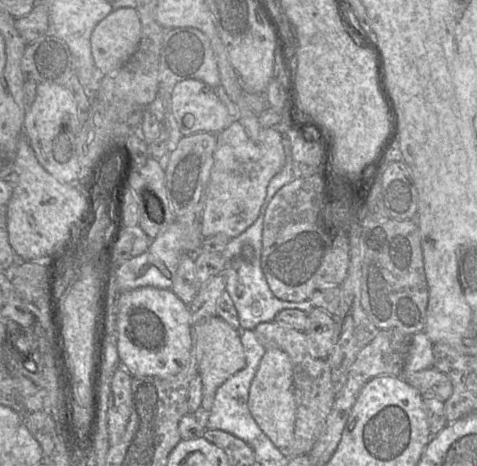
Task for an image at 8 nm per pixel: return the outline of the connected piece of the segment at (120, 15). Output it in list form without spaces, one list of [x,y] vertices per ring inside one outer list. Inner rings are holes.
[[[135,8],[113,10],[91,34],[91,54],[99,75],[106,78],[134,54],[141,38],[141,23]]]

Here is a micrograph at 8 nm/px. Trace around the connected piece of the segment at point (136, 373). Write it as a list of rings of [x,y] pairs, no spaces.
[[[142,287],[123,292],[116,310],[118,356],[133,377],[173,377],[185,368],[193,345],[192,312],[171,289]]]

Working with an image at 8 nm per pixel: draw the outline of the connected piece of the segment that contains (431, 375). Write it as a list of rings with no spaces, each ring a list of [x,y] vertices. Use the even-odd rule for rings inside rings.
[[[433,367],[403,376],[403,378],[409,385],[417,389],[423,398],[435,398],[444,403],[453,392],[449,378]]]

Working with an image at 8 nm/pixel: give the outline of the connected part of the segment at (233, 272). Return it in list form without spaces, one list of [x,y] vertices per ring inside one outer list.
[[[261,213],[245,232],[229,240],[222,254],[225,259],[224,275],[227,280],[225,293],[228,293],[233,300],[241,329],[252,331],[260,323],[274,321],[276,315],[282,310],[298,309],[309,314],[314,309],[310,300],[283,301],[271,292],[261,267],[263,221],[264,213]]]

